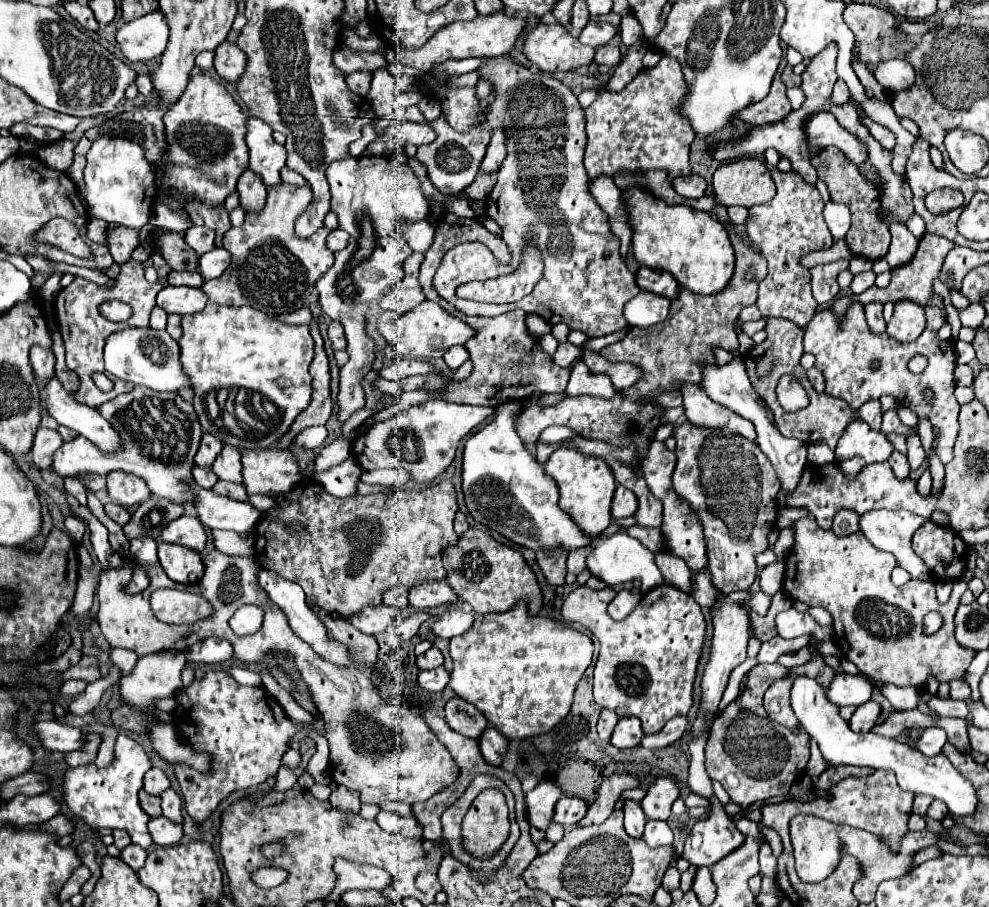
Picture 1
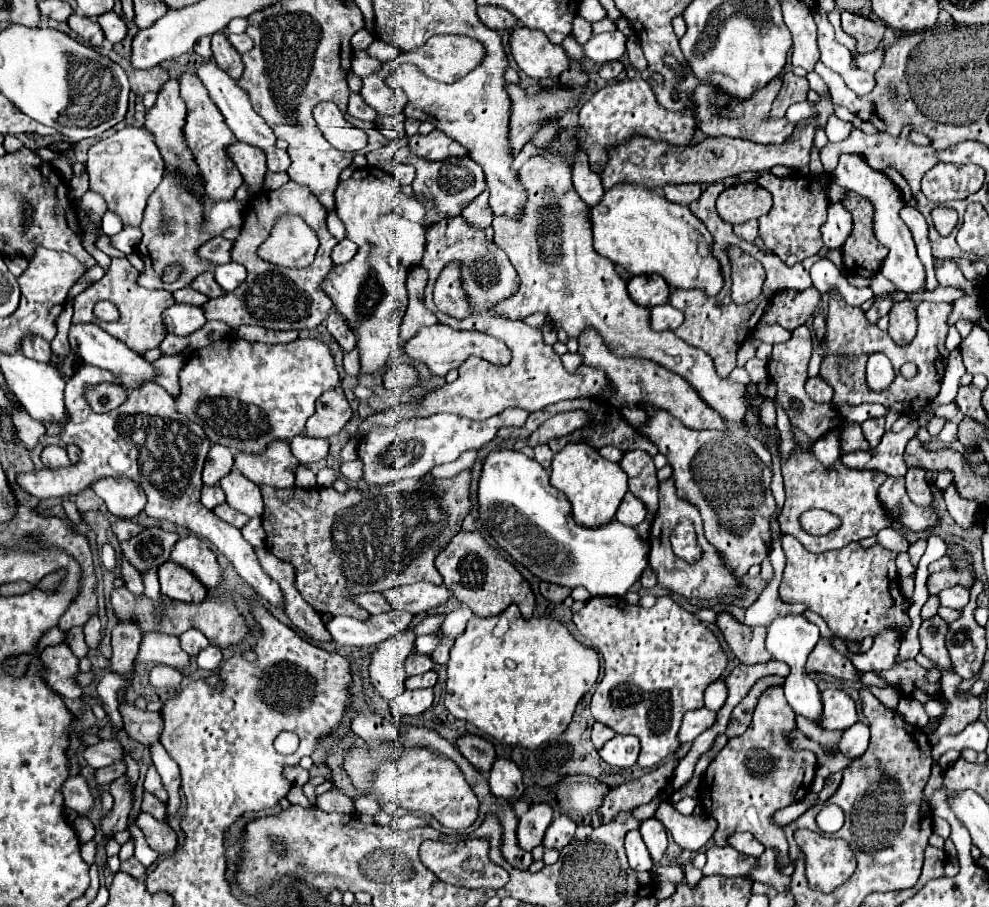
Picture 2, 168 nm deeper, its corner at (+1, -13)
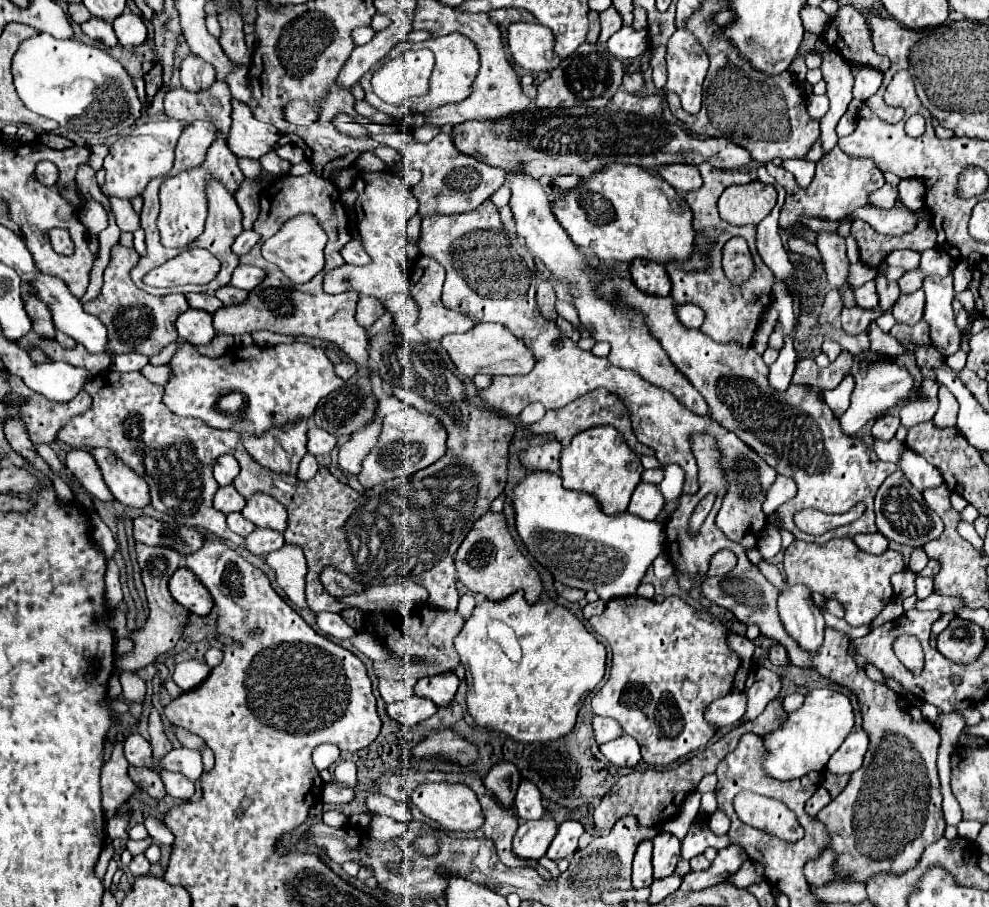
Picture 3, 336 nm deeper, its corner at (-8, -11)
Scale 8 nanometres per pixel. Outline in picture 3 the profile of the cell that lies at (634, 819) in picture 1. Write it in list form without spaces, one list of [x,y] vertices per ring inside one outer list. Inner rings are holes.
[[[643,840],[643,842],[637,846],[637,852],[635,852],[635,864],[633,864],[633,888],[651,886],[651,882],[653,882],[651,852],[653,852],[653,844],[651,844],[651,840]]]

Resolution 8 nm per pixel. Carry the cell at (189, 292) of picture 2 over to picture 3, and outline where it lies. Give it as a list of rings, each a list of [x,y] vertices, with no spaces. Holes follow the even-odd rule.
[[[187,294],[187,302],[191,308],[205,310],[209,314],[213,314],[215,310],[219,310],[223,306],[223,302],[219,302],[219,298],[211,296],[211,294]]]

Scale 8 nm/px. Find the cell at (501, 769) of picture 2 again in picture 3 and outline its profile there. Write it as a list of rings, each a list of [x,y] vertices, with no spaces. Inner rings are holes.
[[[521,778],[519,782],[517,794],[515,794],[515,808],[521,820],[537,820],[545,814],[539,788],[527,778]]]

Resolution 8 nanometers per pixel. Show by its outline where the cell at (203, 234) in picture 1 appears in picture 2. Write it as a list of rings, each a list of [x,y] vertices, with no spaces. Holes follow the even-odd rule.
[[[216,236],[214,240],[206,242],[202,248],[200,248],[200,256],[210,260],[214,266],[218,264],[228,264],[230,262],[230,250],[232,250],[234,242],[232,240],[226,240],[224,236]]]

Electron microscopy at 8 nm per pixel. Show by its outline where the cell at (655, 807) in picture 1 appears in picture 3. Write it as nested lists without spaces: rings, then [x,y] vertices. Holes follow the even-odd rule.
[[[659,832],[653,838],[653,878],[665,878],[675,872],[681,854],[681,840]]]

